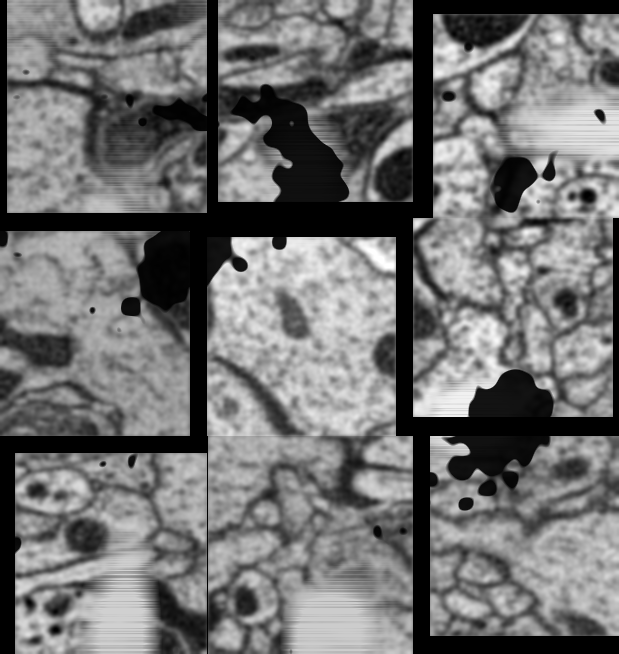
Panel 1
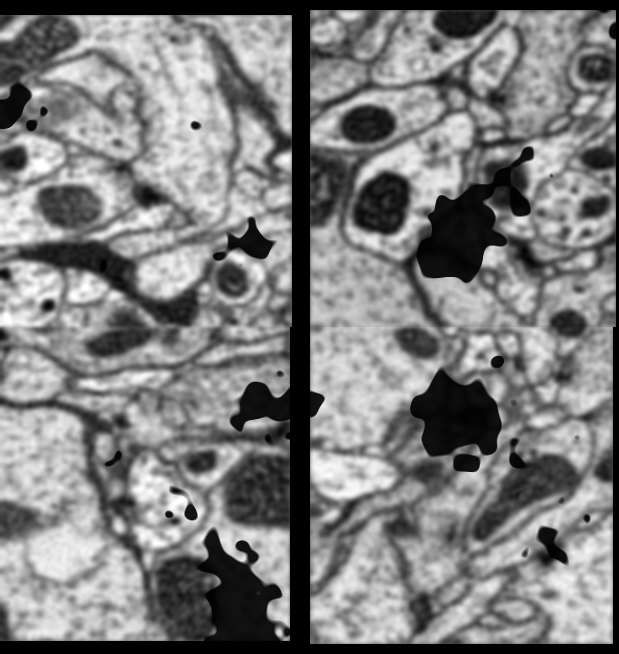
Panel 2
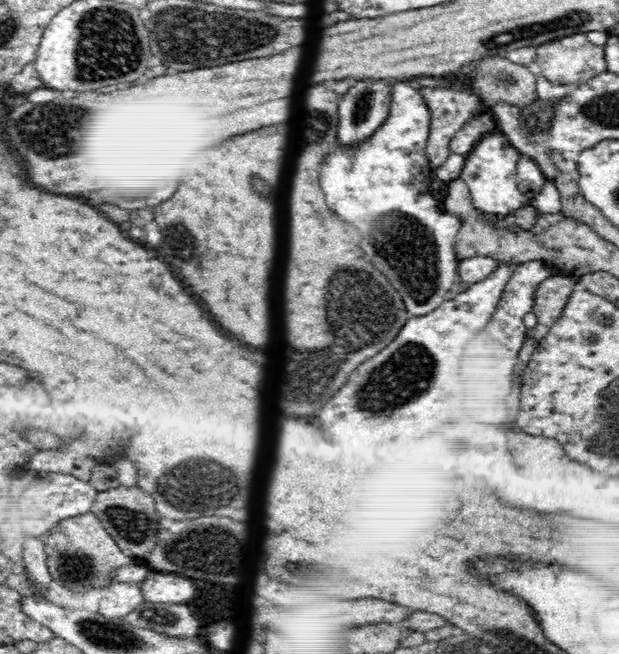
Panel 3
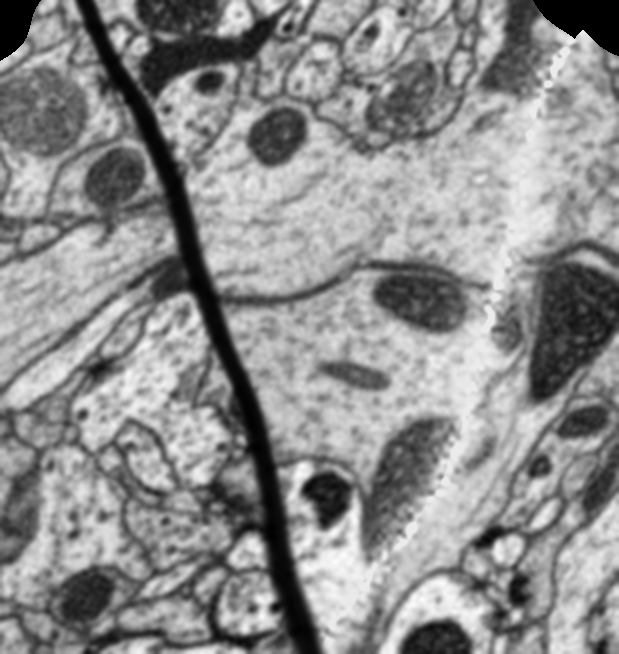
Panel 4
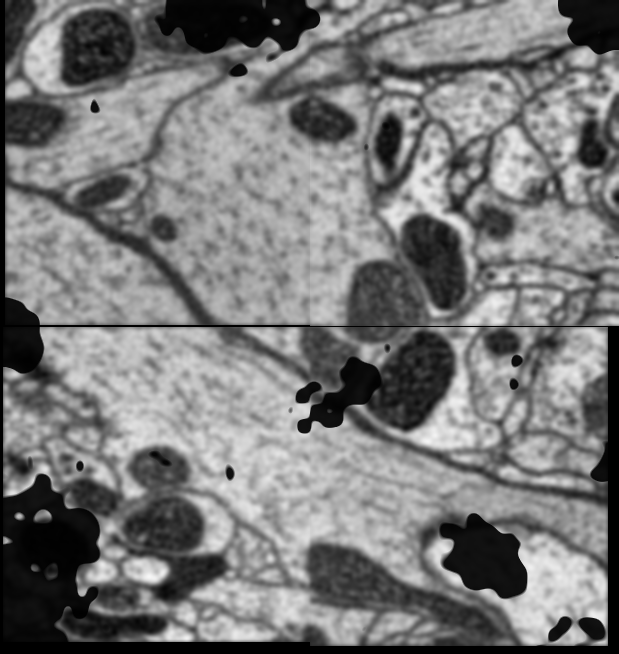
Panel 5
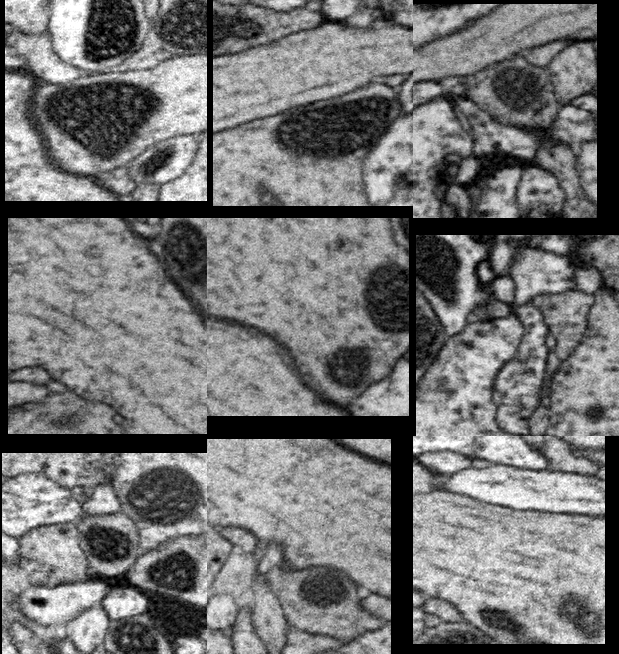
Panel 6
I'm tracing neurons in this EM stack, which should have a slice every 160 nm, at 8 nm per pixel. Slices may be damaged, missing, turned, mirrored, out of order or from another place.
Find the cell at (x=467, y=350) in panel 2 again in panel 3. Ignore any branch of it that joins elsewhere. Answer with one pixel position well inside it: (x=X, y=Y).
(x=407, y=404)

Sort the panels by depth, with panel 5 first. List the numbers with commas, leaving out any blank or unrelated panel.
5, 3, 6, 4, 1, 2

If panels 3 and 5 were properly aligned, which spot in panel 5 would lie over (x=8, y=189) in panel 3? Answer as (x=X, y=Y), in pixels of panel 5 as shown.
(x=10, y=185)

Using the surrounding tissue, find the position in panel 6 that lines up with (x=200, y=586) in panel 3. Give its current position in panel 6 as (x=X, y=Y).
(x=163, y=597)

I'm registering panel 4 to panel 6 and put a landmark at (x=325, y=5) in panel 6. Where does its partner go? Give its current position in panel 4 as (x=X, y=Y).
(x=519, y=540)

